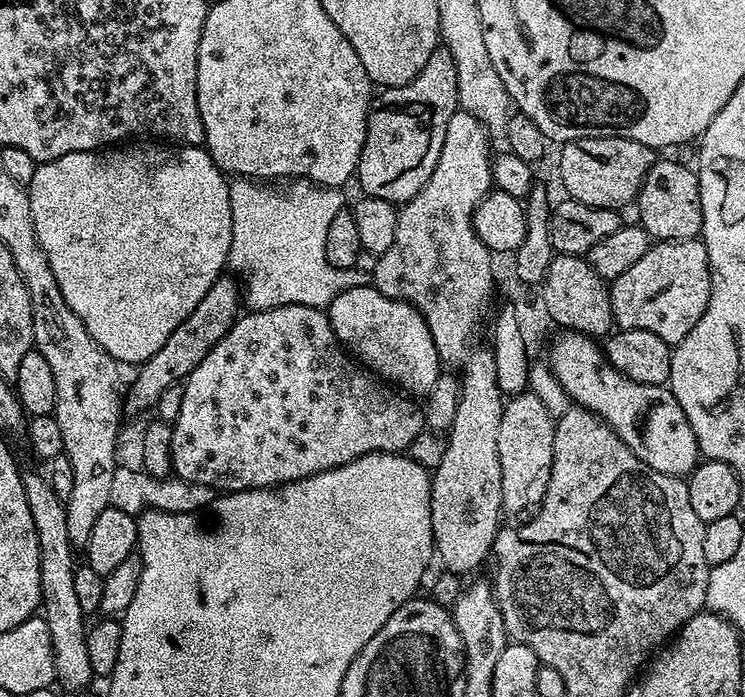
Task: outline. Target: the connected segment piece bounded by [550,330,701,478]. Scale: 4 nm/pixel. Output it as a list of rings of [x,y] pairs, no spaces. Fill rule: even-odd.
[[[567,330],[559,333],[561,336],[552,344],[552,360],[550,367],[552,373],[558,378],[560,390],[567,396],[573,405],[585,408],[599,416],[605,424],[609,424],[618,434],[618,438],[646,466],[658,470],[662,474],[671,476],[687,477],[696,469],[701,459],[700,447],[694,438],[694,430],[690,430],[690,422],[686,422],[686,414],[682,406],[678,406],[678,398],[674,398],[671,387],[662,384],[643,384],[626,378],[604,356],[604,349],[591,336],[584,336],[581,332],[569,332]]]

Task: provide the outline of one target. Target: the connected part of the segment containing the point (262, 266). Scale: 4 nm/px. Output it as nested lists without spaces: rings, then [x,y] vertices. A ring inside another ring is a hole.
[[[236,178],[229,183],[228,189],[232,241],[227,267],[233,268],[231,271],[238,280],[240,275],[242,300],[249,309],[291,304],[327,309],[338,294],[351,288],[363,288],[369,283],[368,274],[354,267],[335,269],[326,260],[327,230],[335,215],[345,207],[339,188],[325,188],[303,178],[283,186]]]

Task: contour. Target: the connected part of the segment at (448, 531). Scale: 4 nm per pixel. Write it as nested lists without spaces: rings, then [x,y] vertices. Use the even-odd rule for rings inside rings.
[[[458,110],[450,118],[450,126],[446,126],[446,138],[442,142],[442,154],[438,154],[438,162],[434,166],[434,174],[430,174],[426,186],[422,186],[422,190],[418,190],[418,194],[414,194],[414,198],[410,198],[408,203],[399,209],[400,217],[398,218],[398,230],[394,234],[394,243],[390,245],[390,250],[386,250],[381,254],[374,273],[374,287],[379,292],[395,300],[404,300],[408,304],[414,305],[422,314],[426,326],[430,326],[430,338],[434,338],[434,346],[440,355],[441,365],[447,366],[452,370],[460,368],[460,372],[458,371],[460,397],[458,398],[457,413],[454,415],[452,427],[446,432],[446,446],[445,453],[442,454],[442,460],[431,473],[432,497],[430,498],[434,552],[438,560],[441,560],[448,567],[445,569],[452,574],[472,572],[484,559],[489,559],[492,556],[492,543],[496,541],[496,533],[502,527],[502,513],[500,511],[502,506],[502,466],[498,466],[498,422],[502,422],[505,397],[502,395],[496,381],[495,355],[491,351],[472,352],[472,339],[476,336],[476,323],[479,322],[480,311],[483,310],[484,303],[487,302],[488,295],[492,292],[492,260],[494,260],[494,256],[493,253],[489,252],[488,247],[480,241],[472,225],[472,216],[476,212],[476,208],[494,188],[492,183],[492,157],[494,152],[493,149],[488,149],[488,144],[490,144],[490,137],[485,131],[484,126],[480,124],[478,118],[472,117],[470,113],[463,110]]]

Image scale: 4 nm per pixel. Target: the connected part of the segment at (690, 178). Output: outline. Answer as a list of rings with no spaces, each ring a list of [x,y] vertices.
[[[657,159],[655,166],[649,170],[642,182],[634,208],[640,211],[639,227],[643,228],[653,241],[697,239],[704,226],[700,177],[693,169],[678,166],[678,162]]]

